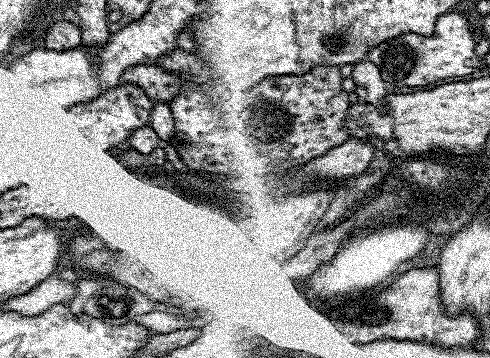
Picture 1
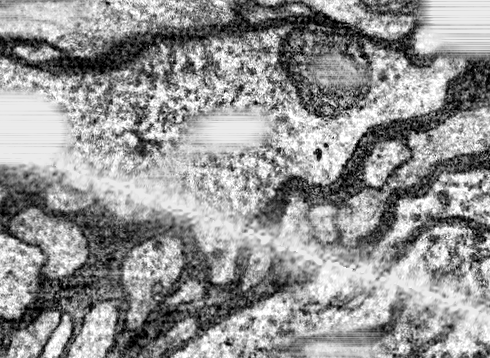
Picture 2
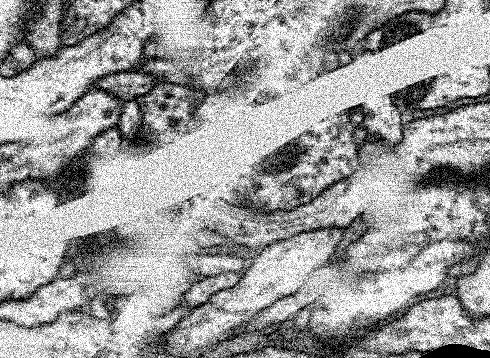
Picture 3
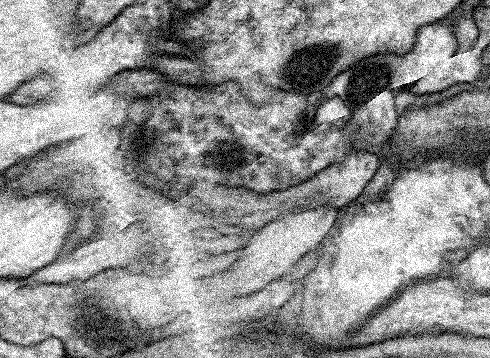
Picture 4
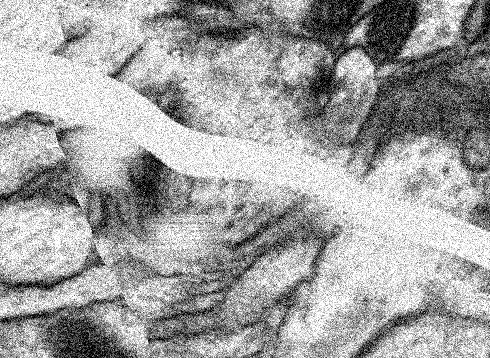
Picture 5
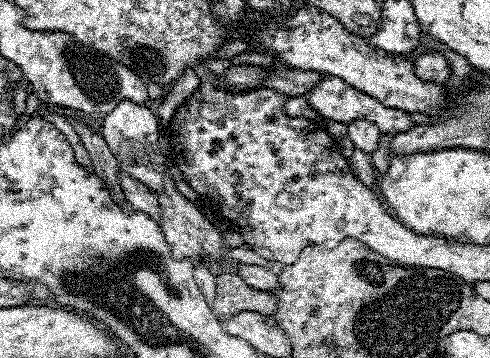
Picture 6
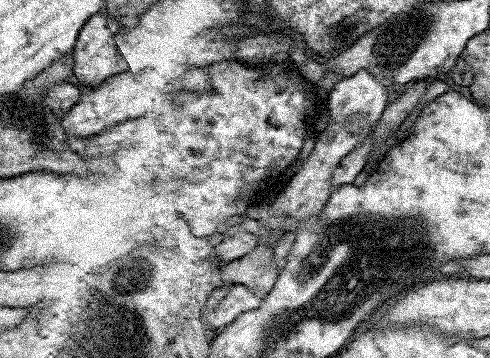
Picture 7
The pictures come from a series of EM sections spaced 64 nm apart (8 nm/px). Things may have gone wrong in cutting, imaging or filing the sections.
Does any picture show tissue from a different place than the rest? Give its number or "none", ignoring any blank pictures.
2

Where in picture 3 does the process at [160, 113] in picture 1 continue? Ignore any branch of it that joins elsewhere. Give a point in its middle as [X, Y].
[131, 118]

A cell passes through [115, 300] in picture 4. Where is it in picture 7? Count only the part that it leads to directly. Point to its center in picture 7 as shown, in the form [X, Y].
[156, 314]

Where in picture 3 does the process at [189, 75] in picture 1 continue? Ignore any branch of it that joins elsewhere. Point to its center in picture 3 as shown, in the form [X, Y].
[166, 71]

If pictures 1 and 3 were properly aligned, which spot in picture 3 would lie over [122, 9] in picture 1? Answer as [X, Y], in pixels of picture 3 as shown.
[79, 23]

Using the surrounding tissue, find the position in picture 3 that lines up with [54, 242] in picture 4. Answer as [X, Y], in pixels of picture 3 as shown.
[57, 257]

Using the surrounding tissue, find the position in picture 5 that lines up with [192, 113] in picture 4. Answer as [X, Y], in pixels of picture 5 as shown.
[209, 69]

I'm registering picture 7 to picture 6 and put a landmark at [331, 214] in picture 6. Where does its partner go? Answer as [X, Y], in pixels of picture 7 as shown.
[166, 223]

